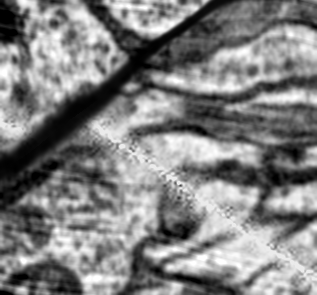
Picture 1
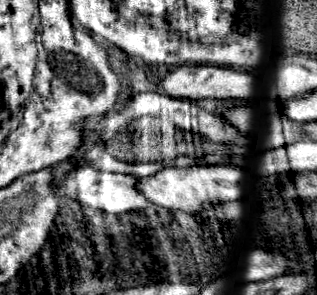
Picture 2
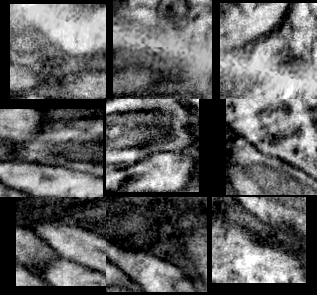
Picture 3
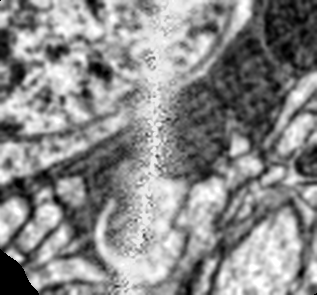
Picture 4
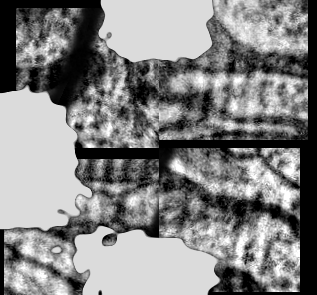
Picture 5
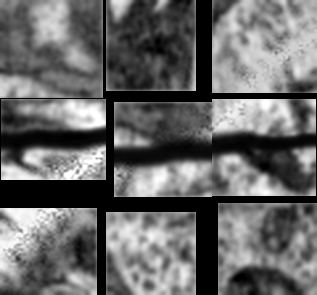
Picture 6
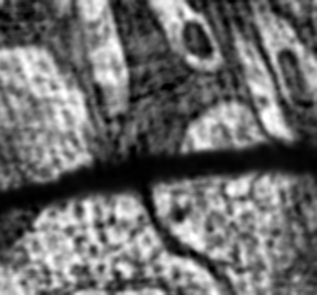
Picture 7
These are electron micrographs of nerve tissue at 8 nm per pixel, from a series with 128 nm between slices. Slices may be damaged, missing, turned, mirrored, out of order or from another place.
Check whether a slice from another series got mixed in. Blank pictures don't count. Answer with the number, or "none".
4

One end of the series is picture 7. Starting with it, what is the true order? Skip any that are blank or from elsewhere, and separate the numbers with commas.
7, 6, 1, 5, 3, 2

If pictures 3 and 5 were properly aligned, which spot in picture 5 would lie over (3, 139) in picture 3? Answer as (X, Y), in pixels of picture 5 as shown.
(192, 135)

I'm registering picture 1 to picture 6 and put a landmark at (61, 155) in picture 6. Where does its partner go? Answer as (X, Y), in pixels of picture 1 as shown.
(246, 185)

